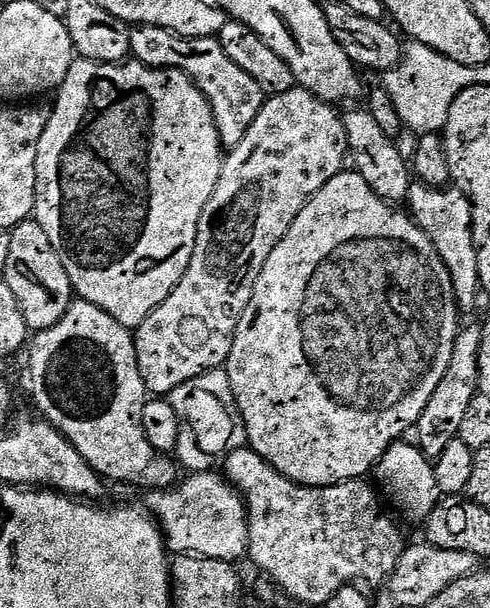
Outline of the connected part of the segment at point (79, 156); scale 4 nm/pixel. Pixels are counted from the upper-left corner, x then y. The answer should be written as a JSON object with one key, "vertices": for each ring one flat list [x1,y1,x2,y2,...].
{"vertices":[[81,56,75,57,73,64,68,68,68,76,64,76,61,86,59,86,56,91,56,97,58,97,58,99,54,102,54,111,51,112,50,119,48,119,47,122,44,122,44,125,42,126,40,144,38,145,38,151,36,152,36,170,40,174,44,174,49,170,53,171,55,169,60,169,60,174,52,174,52,176,62,176,62,180,66,180,66,184,64,184,64,196,66,196,66,210,70,212,70,222,68,222,68,224,74,224,74,226,70,226,70,230,66,232,66,234,68,234,68,238,66,238,66,244,68,244,68,246,66,246,66,258,62,263,70,277,70,285,73,293,77,295,81,301,91,302,91,304,98,306,104,312,108,312,116,321,118,321,119,326,137,328,146,315,151,314,160,304,164,304,164,300,171,292,173,292,176,288,176,284,180,284,184,272,188,272,188,264,192,260,192,252,196,248,196,236,198,235,198,229,200,228,202,209,204,208,204,204,208,204,212,192,216,192,216,184,220,180,220,172,222,171,222,164,224,161,224,147,222,141,218,139,218,129,214,123,212,108,208,104,208,100,205,96,194,87,194,83,190,81,190,77,179,70,155,68,146,65,145,62,137,60,127,60,121,64,115,64,113,62,93,62,92,60,88,60]]}

